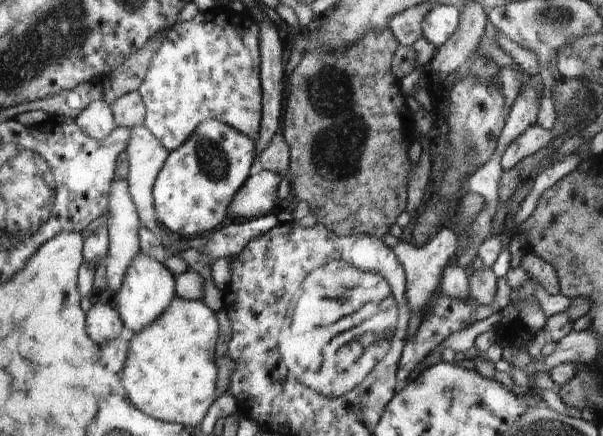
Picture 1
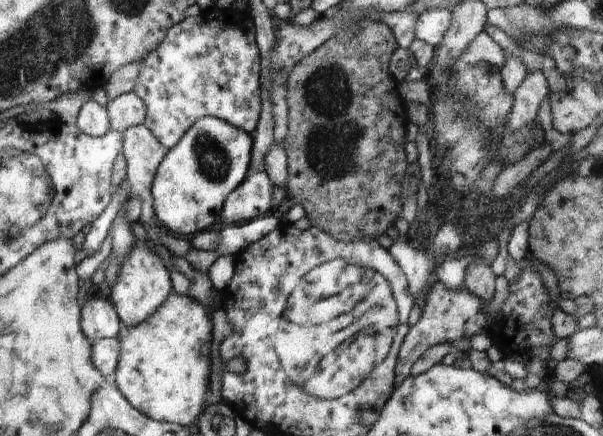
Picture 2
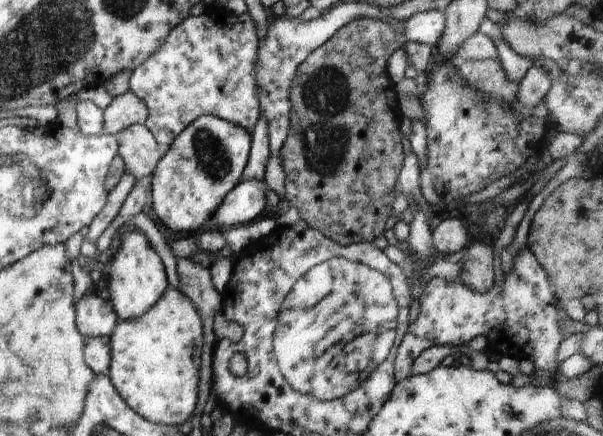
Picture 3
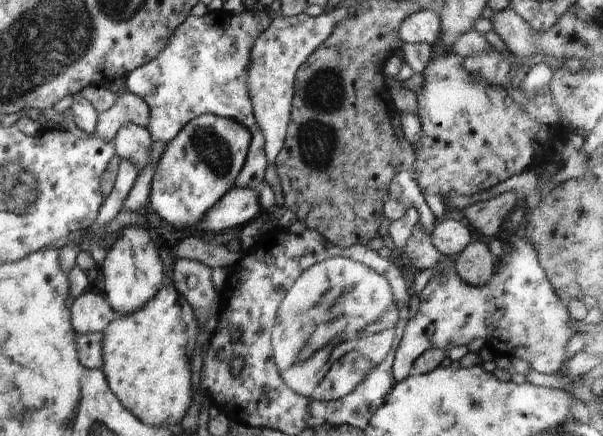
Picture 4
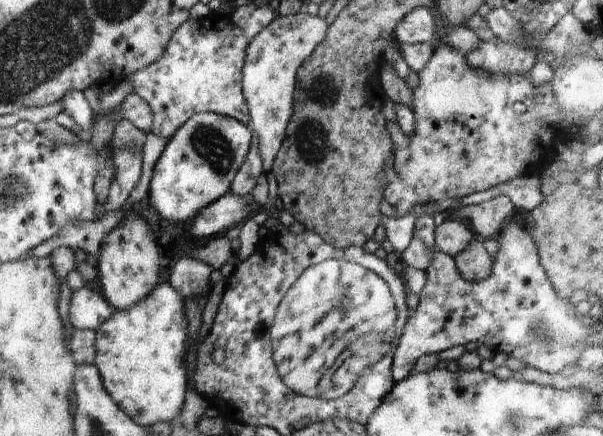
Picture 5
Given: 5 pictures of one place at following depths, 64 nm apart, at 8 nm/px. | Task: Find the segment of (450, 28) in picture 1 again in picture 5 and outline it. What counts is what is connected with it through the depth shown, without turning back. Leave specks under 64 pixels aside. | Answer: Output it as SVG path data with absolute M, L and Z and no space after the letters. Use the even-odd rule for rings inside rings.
M422 7L406 14L396 26L395 38L400 44L430 42L436 31L434 17L429 8Z

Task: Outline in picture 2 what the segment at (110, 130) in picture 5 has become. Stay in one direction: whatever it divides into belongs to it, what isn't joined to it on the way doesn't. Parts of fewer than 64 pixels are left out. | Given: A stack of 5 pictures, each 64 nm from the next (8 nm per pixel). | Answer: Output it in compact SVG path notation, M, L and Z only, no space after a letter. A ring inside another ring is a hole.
M128 92L114 98L107 106L110 130L124 133L132 126L142 125L146 119L146 108L136 92Z

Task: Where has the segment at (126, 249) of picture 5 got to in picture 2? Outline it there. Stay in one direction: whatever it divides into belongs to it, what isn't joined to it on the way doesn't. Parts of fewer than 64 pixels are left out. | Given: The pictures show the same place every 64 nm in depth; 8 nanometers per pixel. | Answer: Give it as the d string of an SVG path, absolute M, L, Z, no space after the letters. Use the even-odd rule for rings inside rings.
M136 239L135 245L122 263L120 275L116 284L112 286L112 294L109 297L121 324L130 328L145 322L152 314L156 314L172 292L171 276L164 260Z

